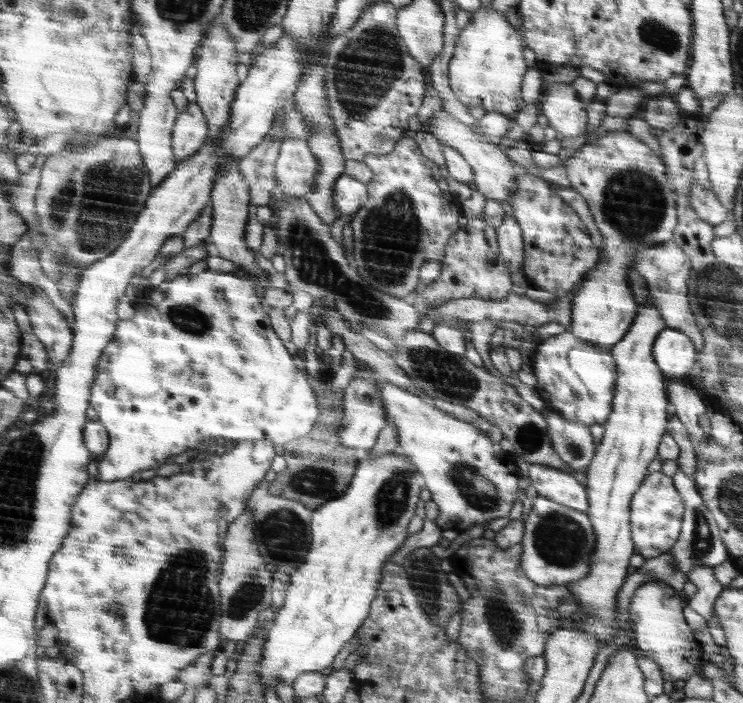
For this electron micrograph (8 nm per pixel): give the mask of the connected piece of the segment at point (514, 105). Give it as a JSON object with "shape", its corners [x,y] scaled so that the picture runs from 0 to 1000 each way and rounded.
{"shape":[[[649,7],[635,18],[635,30],[614,54],[603,97],[604,122],[618,145],[677,164],[700,156],[707,149],[701,127],[712,98],[703,81],[703,54],[692,47],[692,40],[697,37],[692,37],[676,14],[666,14],[658,7]]]}

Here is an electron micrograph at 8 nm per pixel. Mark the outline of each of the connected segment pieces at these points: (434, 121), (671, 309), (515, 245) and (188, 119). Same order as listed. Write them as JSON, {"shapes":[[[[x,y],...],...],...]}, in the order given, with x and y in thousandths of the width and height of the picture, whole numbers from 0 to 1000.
{"shapes":[[[[596,156],[583,159],[576,171],[579,172],[579,186],[581,192],[595,205],[611,209],[622,219],[622,223],[633,233],[637,243],[638,267],[647,273],[654,283],[681,284],[684,279],[689,279],[688,273],[694,270],[696,242],[690,236],[690,230],[685,228],[678,211],[669,203],[661,203],[653,199],[649,192],[643,191],[638,183],[622,174],[614,171],[606,162]]],[[[904,341],[888,349],[878,349],[869,354],[859,354],[857,376],[853,376],[864,395],[872,404],[872,415],[882,427],[882,435],[890,442],[896,464],[919,471],[937,489],[938,498],[945,496],[948,484],[935,458],[926,428],[926,394],[930,387],[930,373],[926,364],[910,350]]],[[[678,304],[678,313],[668,327],[674,366],[680,368],[685,384],[703,387],[707,381],[707,344],[700,320],[689,306]]],[[[260,147],[244,159],[236,179],[233,202],[240,236],[265,222],[280,205],[281,196],[283,174],[272,151]]]]}

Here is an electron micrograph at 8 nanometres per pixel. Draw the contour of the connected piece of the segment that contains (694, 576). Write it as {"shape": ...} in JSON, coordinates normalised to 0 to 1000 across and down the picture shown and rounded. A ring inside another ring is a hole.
{"shape":[[[953,805],[938,807],[925,824],[929,824],[938,836],[926,861],[950,883],[956,882],[961,873],[964,852],[977,834],[964,825],[960,808]]]}

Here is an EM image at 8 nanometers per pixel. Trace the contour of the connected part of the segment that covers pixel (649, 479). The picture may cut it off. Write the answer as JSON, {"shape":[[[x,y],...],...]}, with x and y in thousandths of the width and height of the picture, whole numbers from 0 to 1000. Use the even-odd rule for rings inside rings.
{"shape":[[[891,670],[873,673],[853,703],[848,723],[851,768],[863,791],[875,795],[899,787],[917,764],[922,733],[922,714],[906,680]]]}

